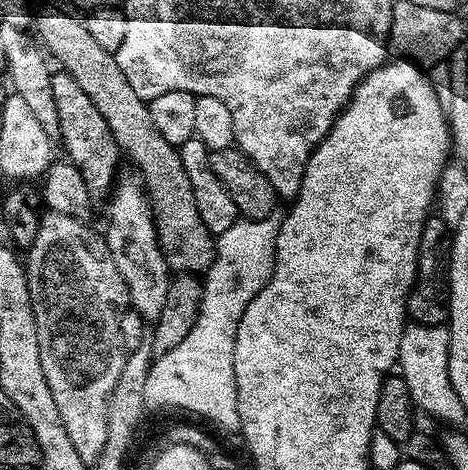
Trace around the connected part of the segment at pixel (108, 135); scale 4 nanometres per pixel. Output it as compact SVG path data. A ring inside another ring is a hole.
M62 72L51 75L53 84L53 100L57 104L57 120L59 121L59 138L67 149L66 157L81 172L85 180L85 188L91 194L92 199L103 200L110 195L116 181L115 169L121 162L121 151L113 140L113 132L109 132L109 124L97 112L97 107L89 101L89 96L73 80L73 76Z

